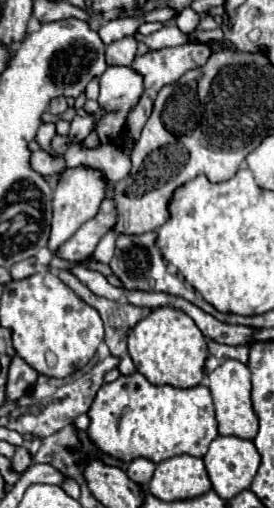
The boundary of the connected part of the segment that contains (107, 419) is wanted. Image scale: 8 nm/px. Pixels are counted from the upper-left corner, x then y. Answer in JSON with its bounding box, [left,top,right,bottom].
[86,373,218,463]

